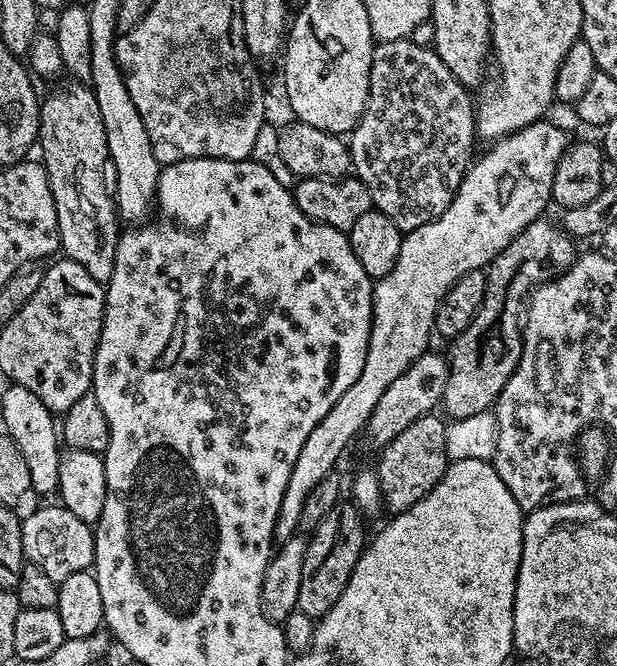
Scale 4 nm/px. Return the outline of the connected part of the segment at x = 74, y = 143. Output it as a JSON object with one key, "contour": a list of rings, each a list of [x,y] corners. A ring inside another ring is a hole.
{"contour":[[[71,78],[65,79],[65,84],[60,84],[57,88],[52,88],[48,92],[48,97],[45,95],[40,102],[40,133],[38,139],[38,153],[39,159],[44,165],[46,174],[50,178],[50,194],[54,194],[54,206],[58,210],[58,234],[60,235],[60,252],[63,253],[67,259],[78,262],[78,266],[82,266],[82,270],[86,270],[86,274],[90,274],[90,278],[94,278],[94,282],[108,285],[110,278],[114,274],[114,254],[116,247],[120,241],[120,234],[122,231],[121,225],[118,223],[118,213],[116,210],[116,201],[113,193],[104,185],[104,168],[106,172],[106,165],[109,163],[109,156],[107,150],[106,131],[103,130],[101,111],[98,110],[98,101],[91,87],[87,83],[77,82]]]}

